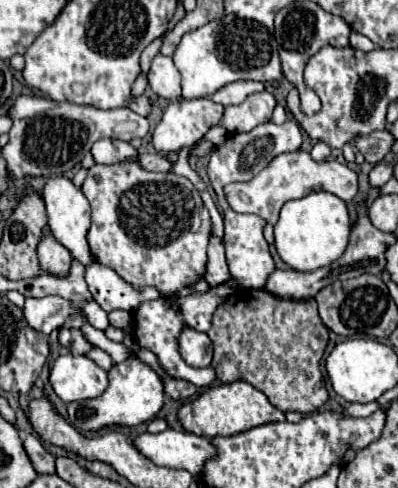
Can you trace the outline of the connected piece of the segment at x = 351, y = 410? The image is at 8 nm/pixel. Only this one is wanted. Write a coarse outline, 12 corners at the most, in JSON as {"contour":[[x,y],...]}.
{"contour":[[352,403],[342,411],[344,417],[368,417],[378,409],[376,403]]}

